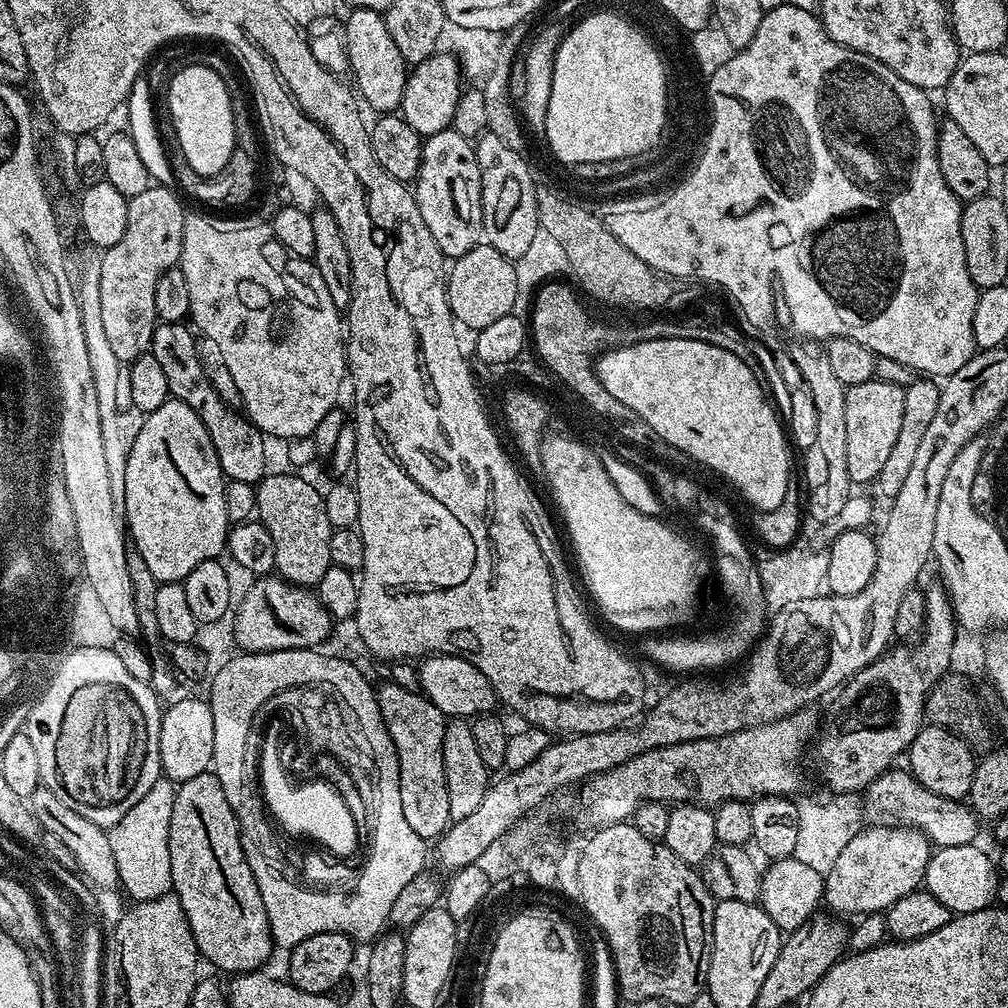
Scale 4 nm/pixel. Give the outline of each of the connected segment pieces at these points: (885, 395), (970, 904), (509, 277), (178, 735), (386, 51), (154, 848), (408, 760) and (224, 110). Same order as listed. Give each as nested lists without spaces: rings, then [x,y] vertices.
[[[871,379],[847,386],[846,394],[846,470],[853,485],[871,485],[877,478],[886,457],[902,427],[904,389],[885,380]]]
[[[973,842],[936,848],[926,866],[923,887],[954,914],[977,912],[997,903],[996,891],[1001,873],[998,871],[997,861],[993,857],[991,860],[978,845],[979,843]]]
[[[481,242],[477,248],[455,257],[446,272],[448,305],[453,321],[457,325],[479,330],[498,322],[498,318],[513,315],[516,295],[520,292],[520,280],[516,277],[518,268],[513,261],[507,260],[498,250]]]
[[[176,698],[172,704],[163,709],[160,717],[160,733],[158,734],[158,754],[160,755],[160,770],[163,779],[173,780],[173,785],[179,786],[190,778],[198,778],[198,774],[209,771],[212,766],[214,747],[214,730],[216,729],[216,714],[207,702],[201,700],[180,700]]]
[[[354,8],[347,14],[348,21],[342,24],[342,31],[346,36],[350,76],[356,79],[355,91],[365,105],[368,103],[373,108],[373,113],[395,113],[404,97],[409,65],[404,63],[402,54],[398,54],[398,46],[394,46],[394,38],[390,38],[390,30],[386,30],[381,13],[369,8]]]
[[[150,791],[146,798],[141,798],[122,814],[122,818],[112,828],[107,829],[110,838],[110,850],[114,850],[114,862],[118,866],[118,884],[129,896],[129,901],[139,902],[142,900],[153,900],[159,896],[169,895],[170,877],[168,874],[168,863],[170,862],[170,850],[166,846],[166,804],[156,800],[157,793]]]
[[[400,684],[379,685],[376,697],[398,750],[398,774],[402,790],[402,815],[425,842],[435,841],[448,829],[450,798],[446,794],[446,770],[442,762],[442,738],[446,717],[419,691],[411,692]]]
[[[193,62],[188,64],[185,68],[180,68],[172,76],[172,81],[168,84],[168,109],[166,109],[167,115],[172,119],[172,129],[176,131],[176,137],[180,143],[180,149],[184,155],[184,161],[188,163],[196,172],[198,176],[220,176],[228,167],[228,163],[232,161],[232,153],[237,151],[236,147],[236,136],[235,136],[235,118],[232,113],[232,103],[230,102],[230,94],[226,90],[226,82],[223,78],[219,77],[218,74],[212,69],[208,69],[206,66],[199,62]]]

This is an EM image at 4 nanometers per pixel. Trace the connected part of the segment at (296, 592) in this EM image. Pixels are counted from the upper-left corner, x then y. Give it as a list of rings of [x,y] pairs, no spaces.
[[[276,574],[261,576],[251,582],[253,584],[249,586],[248,593],[241,600],[239,597],[234,608],[232,639],[241,653],[298,650],[299,648],[316,650],[321,647],[320,643],[331,634],[334,621],[315,591],[298,584],[289,584],[287,580]]]

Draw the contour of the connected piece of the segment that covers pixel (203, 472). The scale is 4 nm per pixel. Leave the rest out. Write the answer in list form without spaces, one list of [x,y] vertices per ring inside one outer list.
[[[170,398],[158,410],[143,417],[136,437],[131,438],[125,468],[125,506],[122,511],[131,547],[142,554],[142,562],[154,578],[166,584],[183,582],[190,570],[207,560],[214,560],[225,551],[230,531],[226,514],[226,477],[220,468],[214,442],[202,426],[202,418],[186,402]]]

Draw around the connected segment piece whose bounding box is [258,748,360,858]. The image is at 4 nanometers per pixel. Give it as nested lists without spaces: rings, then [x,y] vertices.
[[[268,748],[268,756],[259,753],[258,756],[258,783],[262,789],[263,800],[271,819],[277,825],[281,824],[292,836],[305,836],[313,840],[325,853],[336,858],[352,858],[356,847],[360,844],[360,828],[356,824],[347,824],[331,808],[340,808],[344,800],[340,792],[332,784],[324,780],[308,780],[305,784],[295,784],[289,771],[284,769],[279,761],[280,748]]]

